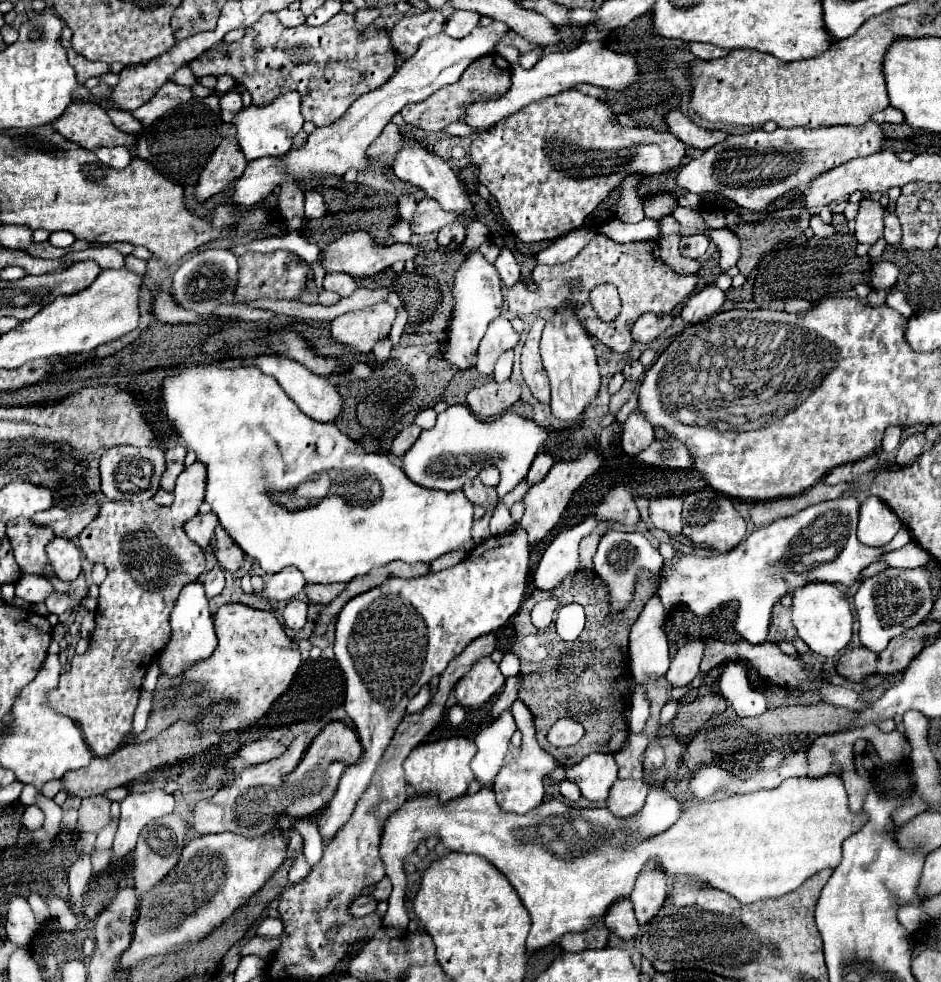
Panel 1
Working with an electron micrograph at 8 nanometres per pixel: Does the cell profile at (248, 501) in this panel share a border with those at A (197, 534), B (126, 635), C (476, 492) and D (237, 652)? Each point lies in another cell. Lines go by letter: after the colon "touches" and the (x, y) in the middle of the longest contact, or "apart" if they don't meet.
A: touches (216, 517)
B: touches (206, 476)
C: touches (467, 499)
D: apart

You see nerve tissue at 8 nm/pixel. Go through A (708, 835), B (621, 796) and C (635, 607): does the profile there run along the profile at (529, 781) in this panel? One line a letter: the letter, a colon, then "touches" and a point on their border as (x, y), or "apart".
A: touches (511, 811)
B: apart
C: touches (555, 760)

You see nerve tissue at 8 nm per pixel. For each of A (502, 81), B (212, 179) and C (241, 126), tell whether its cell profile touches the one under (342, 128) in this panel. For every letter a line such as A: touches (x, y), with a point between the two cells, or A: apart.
A: touches (448, 84)
B: touches (244, 171)
C: touches (269, 156)

